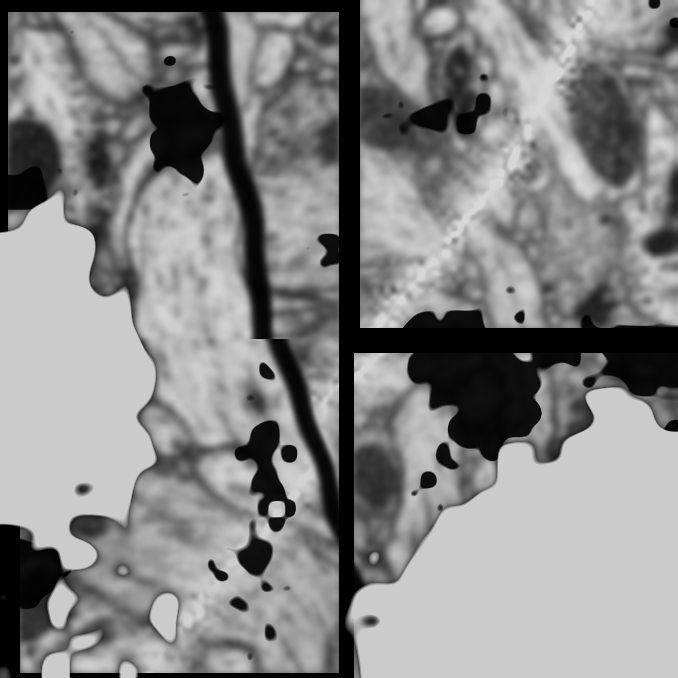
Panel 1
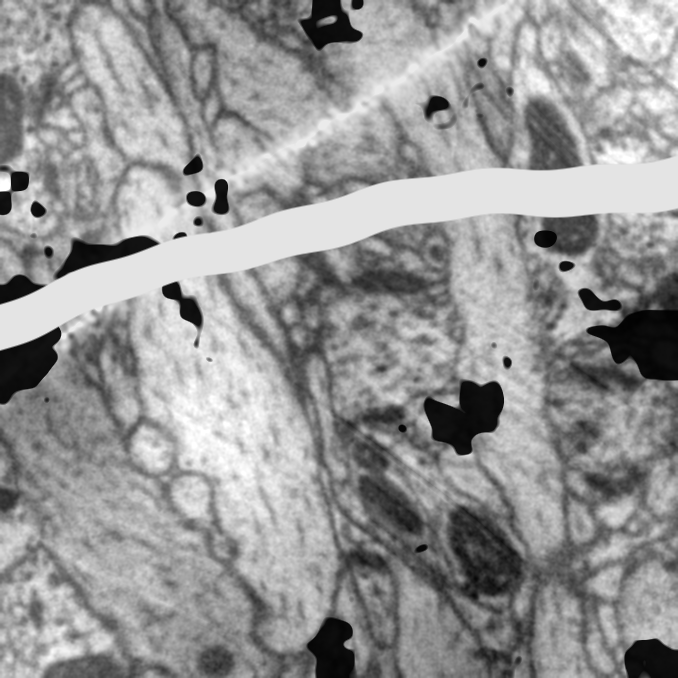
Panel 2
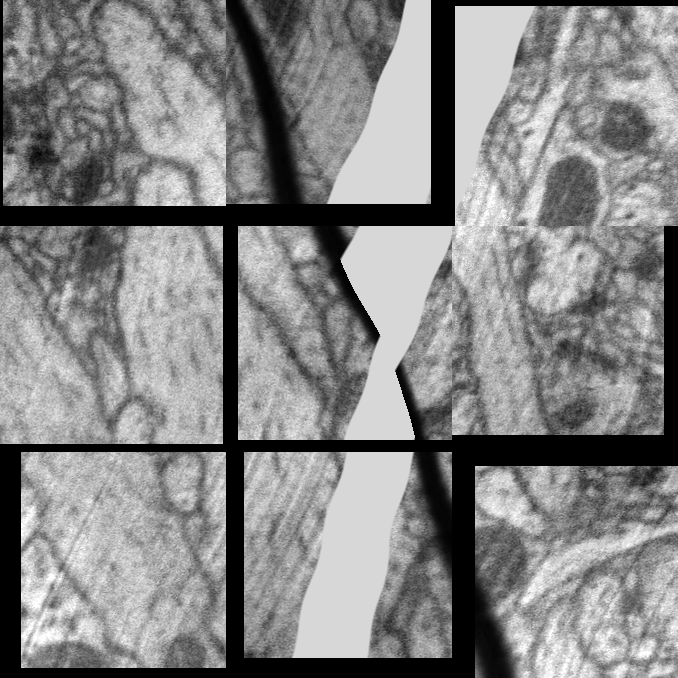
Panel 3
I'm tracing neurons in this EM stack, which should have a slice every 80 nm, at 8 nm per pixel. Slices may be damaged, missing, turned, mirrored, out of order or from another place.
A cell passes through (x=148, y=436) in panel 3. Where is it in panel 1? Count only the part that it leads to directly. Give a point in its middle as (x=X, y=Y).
(x=161, y=431)

